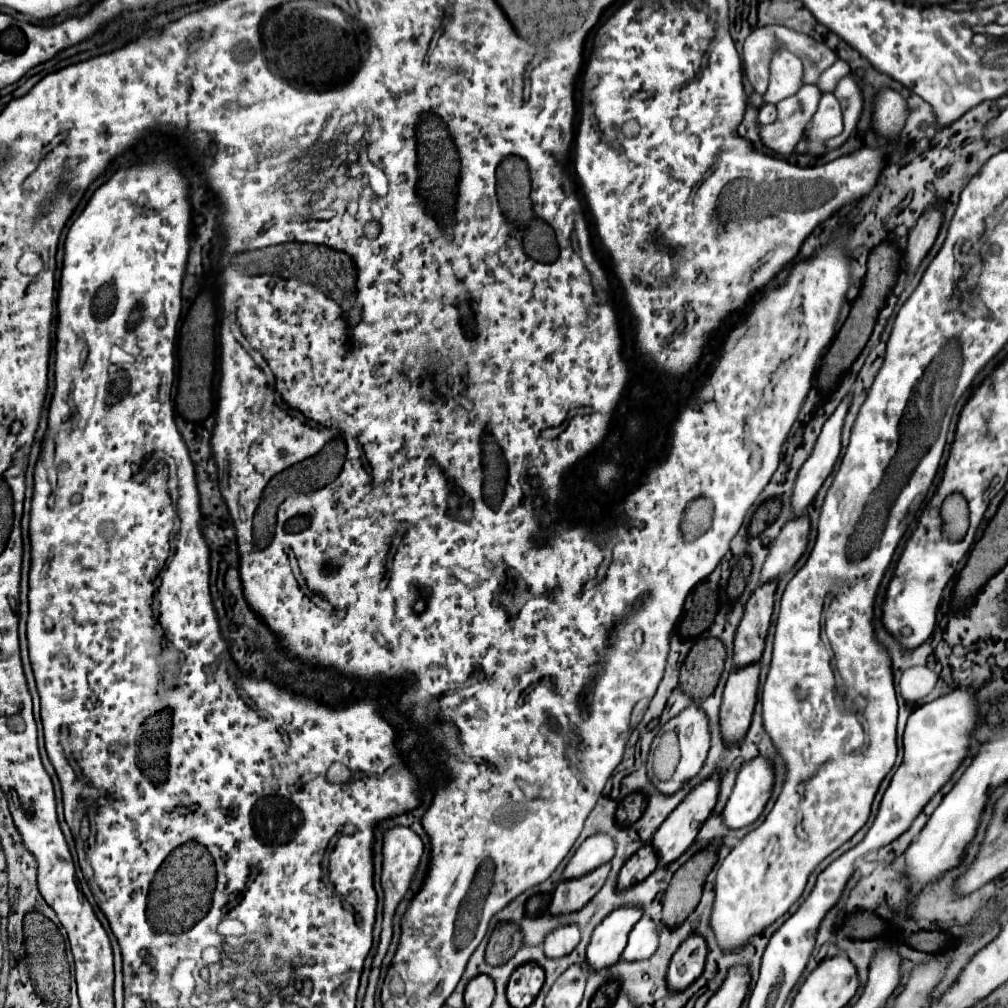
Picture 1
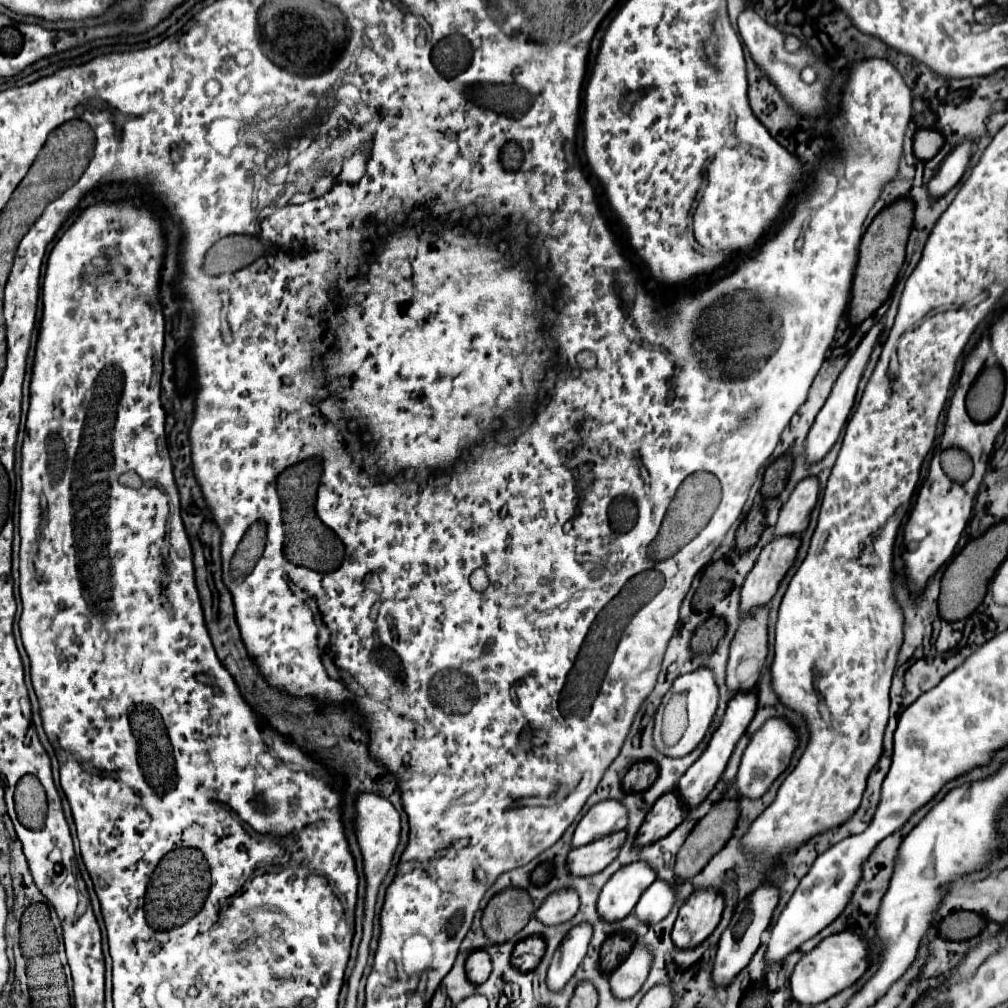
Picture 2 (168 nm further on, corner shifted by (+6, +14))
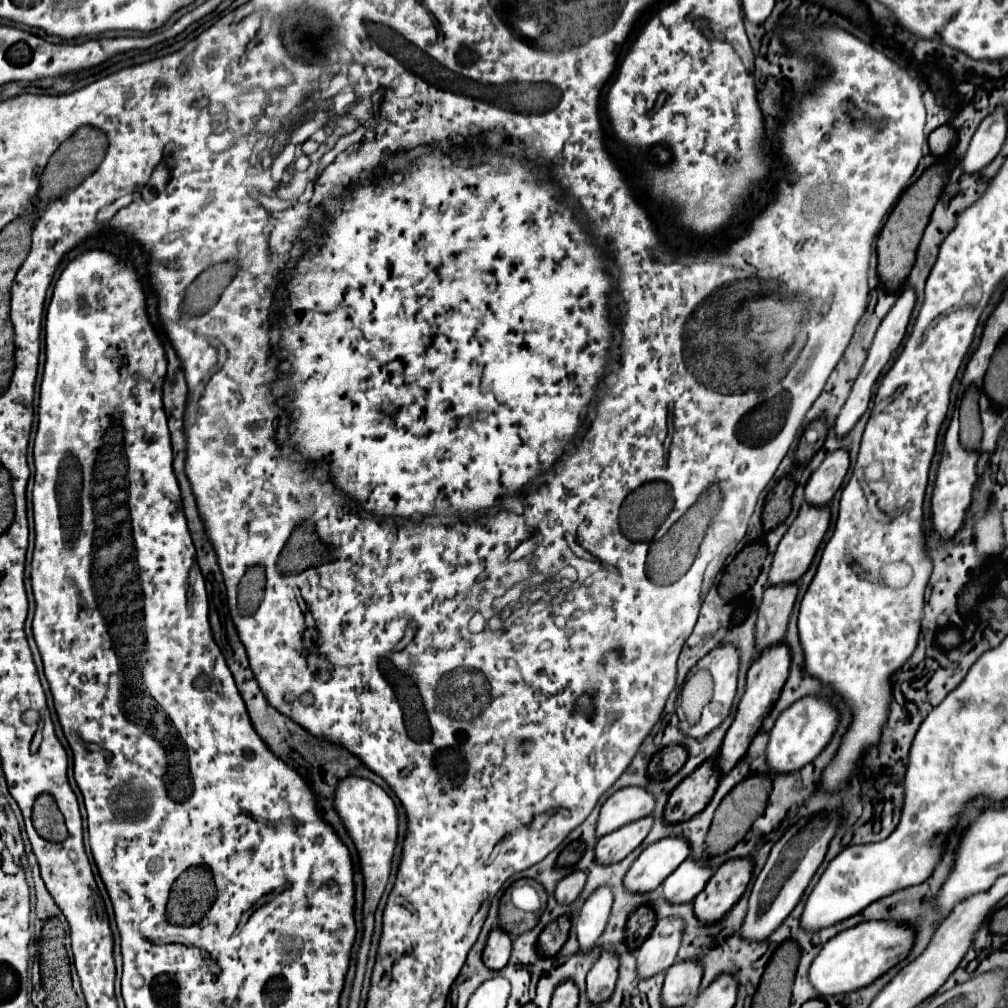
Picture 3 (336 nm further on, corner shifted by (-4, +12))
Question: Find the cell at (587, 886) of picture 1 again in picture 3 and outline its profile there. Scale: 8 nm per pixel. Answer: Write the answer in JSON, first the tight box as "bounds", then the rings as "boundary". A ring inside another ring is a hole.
{"bounds":[596,814,654,864],"boundary":[[[650,814],[640,820],[634,820],[632,824],[622,826],[620,830],[614,830],[602,836],[596,844],[596,860],[602,864],[614,864],[624,860],[646,838],[652,824],[654,824],[654,818]]]}

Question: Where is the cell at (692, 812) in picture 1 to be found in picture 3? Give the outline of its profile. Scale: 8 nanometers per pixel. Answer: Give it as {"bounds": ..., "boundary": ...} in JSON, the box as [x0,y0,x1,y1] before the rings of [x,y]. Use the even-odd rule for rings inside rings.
{"bounds":[718,642,792,772],"boundary":[[[782,642],[782,644],[776,644],[776,646],[768,646],[752,662],[752,666],[748,670],[748,680],[746,680],[746,692],[744,692],[740,704],[738,704],[736,718],[734,718],[730,730],[726,732],[726,738],[724,738],[722,748],[720,748],[720,756],[718,756],[720,772],[732,770],[736,766],[736,762],[746,754],[752,738],[756,736],[756,732],[762,726],[762,720],[768,716],[768,712],[774,706],[774,700],[778,700],[778,696],[780,696],[780,690],[782,690],[782,686],[784,686],[784,682],[788,678],[790,660],[792,660],[790,648],[786,646],[786,642]]]}

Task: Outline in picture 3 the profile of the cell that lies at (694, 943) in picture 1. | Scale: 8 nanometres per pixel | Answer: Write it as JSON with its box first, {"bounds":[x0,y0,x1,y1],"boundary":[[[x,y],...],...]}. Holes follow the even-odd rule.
{"bounds":[694,858,754,922],"boundary":[[[748,858],[726,860],[716,874],[708,880],[706,888],[694,900],[694,912],[702,922],[718,922],[740,900],[750,878],[754,864]]]}

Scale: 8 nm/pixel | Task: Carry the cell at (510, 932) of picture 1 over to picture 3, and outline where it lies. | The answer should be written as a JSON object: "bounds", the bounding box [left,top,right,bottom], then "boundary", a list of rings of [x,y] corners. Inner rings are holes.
{"bounds":[498,890,540,938],"boundary":[[[510,890],[504,892],[504,896],[500,900],[498,920],[500,920],[500,928],[504,928],[512,938],[532,930],[538,924],[538,918],[540,918],[538,912],[522,912],[522,910],[518,910],[510,900]]]}

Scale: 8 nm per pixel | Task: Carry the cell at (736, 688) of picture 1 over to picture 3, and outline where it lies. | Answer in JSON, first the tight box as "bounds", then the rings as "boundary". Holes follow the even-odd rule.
{"bounds":[756,584,798,650],"boundary":[[[774,584],[764,592],[756,624],[756,650],[780,644],[798,596],[798,584]]]}

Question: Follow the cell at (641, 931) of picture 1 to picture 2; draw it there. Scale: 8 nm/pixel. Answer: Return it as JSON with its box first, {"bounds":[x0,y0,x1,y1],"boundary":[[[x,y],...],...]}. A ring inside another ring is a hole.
{"bounds":[634,880,676,922],"boundary":[[[656,880],[638,900],[636,908],[634,908],[634,916],[640,922],[660,922],[662,918],[666,918],[666,914],[670,912],[672,904],[676,902],[674,896],[674,888],[662,880]]]}

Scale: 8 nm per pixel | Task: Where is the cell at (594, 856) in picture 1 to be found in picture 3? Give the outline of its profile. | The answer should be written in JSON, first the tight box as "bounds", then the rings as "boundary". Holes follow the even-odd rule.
{"bounds":[596,786,656,836],"boundary":[[[626,786],[614,792],[600,810],[596,834],[604,836],[612,830],[630,824],[632,820],[640,820],[640,816],[648,816],[654,810],[656,798],[640,786]]]}

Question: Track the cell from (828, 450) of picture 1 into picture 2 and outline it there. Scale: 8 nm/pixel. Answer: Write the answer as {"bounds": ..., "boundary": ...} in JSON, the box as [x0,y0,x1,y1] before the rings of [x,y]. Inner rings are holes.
{"bounds":[804,322,882,464],"boundary":[[[878,322],[876,326],[870,328],[870,332],[862,338],[862,342],[860,342],[860,346],[856,348],[856,352],[850,356],[846,368],[840,372],[840,376],[838,376],[838,380],[836,380],[836,384],[834,384],[834,388],[832,388],[832,392],[830,392],[826,404],[824,404],[822,410],[818,412],[818,416],[816,416],[816,420],[814,420],[814,424],[812,424],[810,432],[808,432],[806,450],[804,450],[804,454],[806,454],[806,464],[816,464],[816,462],[820,462],[820,460],[830,452],[830,448],[836,444],[836,440],[838,440],[838,436],[840,436],[840,432],[842,432],[842,428],[844,428],[844,424],[846,424],[846,420],[848,420],[848,416],[850,416],[850,410],[852,410],[852,406],[854,406],[858,382],[860,382],[862,372],[864,372],[864,368],[866,368],[866,364],[868,364],[870,352],[872,352],[872,348],[874,348],[874,342],[876,342],[880,330],[882,330],[882,322]]]}

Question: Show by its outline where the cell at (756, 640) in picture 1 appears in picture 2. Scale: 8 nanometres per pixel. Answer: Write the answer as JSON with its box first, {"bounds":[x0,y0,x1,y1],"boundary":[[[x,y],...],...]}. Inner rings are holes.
{"bounds":[740,536,800,616],"boundary":[[[798,536],[776,538],[768,546],[764,546],[742,586],[742,594],[740,594],[742,616],[748,612],[752,614],[756,608],[770,602],[770,598],[778,590],[780,580],[794,562],[798,546],[800,546]]]}

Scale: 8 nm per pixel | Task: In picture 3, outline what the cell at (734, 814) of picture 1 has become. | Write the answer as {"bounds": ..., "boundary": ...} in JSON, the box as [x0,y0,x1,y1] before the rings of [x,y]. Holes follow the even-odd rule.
{"bounds":[766,696,840,774],"boundary":[[[804,696],[800,702],[794,702],[790,708],[786,708],[780,714],[780,718],[776,720],[770,732],[770,742],[768,742],[768,752],[766,752],[770,772],[774,774],[796,772],[800,770],[800,766],[812,762],[834,736],[838,722],[840,722],[840,712],[826,698]]]}

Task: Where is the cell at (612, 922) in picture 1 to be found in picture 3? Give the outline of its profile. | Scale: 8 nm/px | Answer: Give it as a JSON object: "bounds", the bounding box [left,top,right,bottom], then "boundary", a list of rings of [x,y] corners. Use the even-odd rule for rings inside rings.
{"bounds":[624,838,692,892],"boundary":[[[662,838],[650,844],[638,860],[632,864],[624,878],[624,886],[630,892],[650,892],[656,890],[664,878],[668,878],[684,858],[692,852],[688,840],[678,838]]]}

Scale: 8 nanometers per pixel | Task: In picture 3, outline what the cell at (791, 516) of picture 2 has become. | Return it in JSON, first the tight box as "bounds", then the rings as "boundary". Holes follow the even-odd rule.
{"bounds":[806,448,850,506],"boundary":[[[846,448],[828,454],[806,484],[806,502],[816,506],[828,504],[836,494],[836,490],[842,486],[848,466],[850,466],[850,454]]]}

